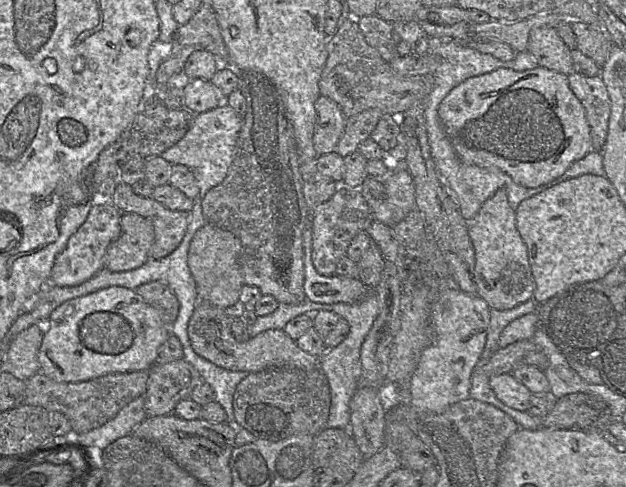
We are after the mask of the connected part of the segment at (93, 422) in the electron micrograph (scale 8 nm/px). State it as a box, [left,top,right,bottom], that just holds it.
[24,370,148,436]

